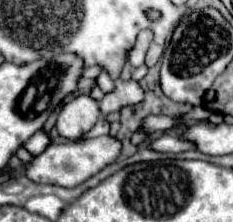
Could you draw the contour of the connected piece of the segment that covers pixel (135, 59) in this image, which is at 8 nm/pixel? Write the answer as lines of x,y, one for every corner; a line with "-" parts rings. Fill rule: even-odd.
145,29
145,31
141,31
141,33
137,35
137,41
135,41
135,45
133,45
131,53
129,53
129,63
131,63
133,67
139,67
139,65
145,63
145,53
147,53
147,49
149,49
151,39
153,39
153,31
149,31
149,29

